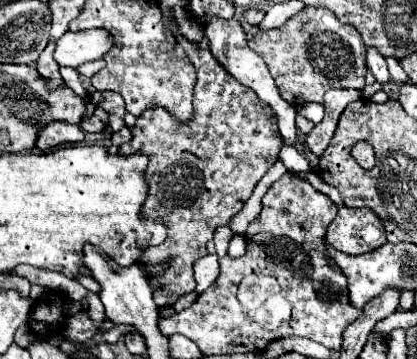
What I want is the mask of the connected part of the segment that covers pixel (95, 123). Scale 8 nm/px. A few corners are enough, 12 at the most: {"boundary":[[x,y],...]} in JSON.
{"boundary":[[89,115],[81,121],[81,129],[87,133],[99,133],[105,129],[103,119]]}

